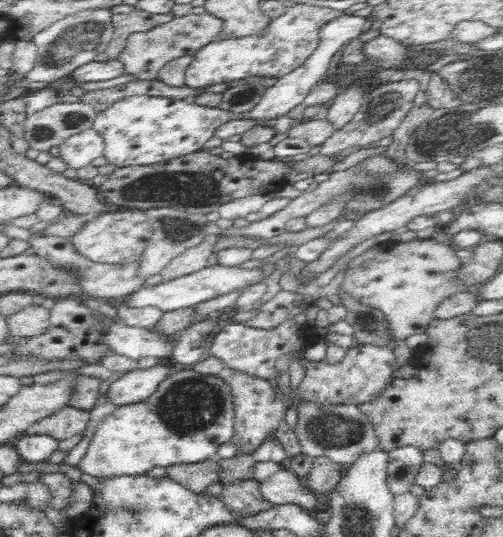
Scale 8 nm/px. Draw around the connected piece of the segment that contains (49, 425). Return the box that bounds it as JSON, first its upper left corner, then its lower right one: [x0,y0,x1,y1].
[24,406,90,442]

